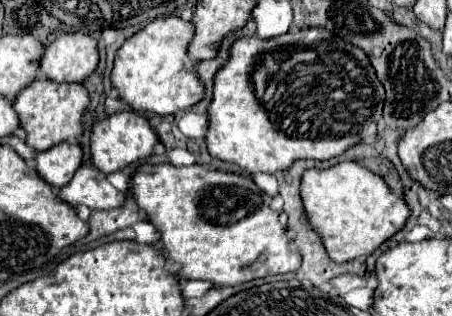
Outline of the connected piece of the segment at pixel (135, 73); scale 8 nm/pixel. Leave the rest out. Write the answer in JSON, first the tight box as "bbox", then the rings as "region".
{"bbox":[112,16,206,116],"region":[[[178,16],[156,18],[128,38],[118,50],[112,70],[112,84],[122,100],[138,112],[156,112],[160,116],[198,104],[206,88],[196,72],[196,64],[188,58],[188,42],[192,42],[192,22]]]}

